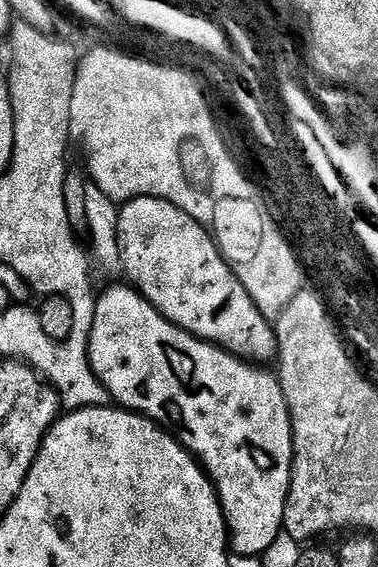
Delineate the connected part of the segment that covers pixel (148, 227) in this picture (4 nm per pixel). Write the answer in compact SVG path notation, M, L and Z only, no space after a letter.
M143 196L137 200L129 200L118 212L116 241L120 247L120 264L122 265L122 269L124 268L125 274L129 276L127 279L135 285L140 295L145 296L170 323L178 325L179 328L186 330L199 340L209 340L211 344L219 344L220 347L227 349L228 352L232 352L234 355L249 362L268 362L264 360L275 361L277 359L278 343L276 341L276 330L273 321L269 317L264 316L262 310L256 305L254 298L246 290L246 286L242 286L240 279L233 274L232 267L224 259L224 254L221 252L219 244L213 240L212 233L190 214L186 214L181 208L174 206L170 201L163 200L162 198Z

